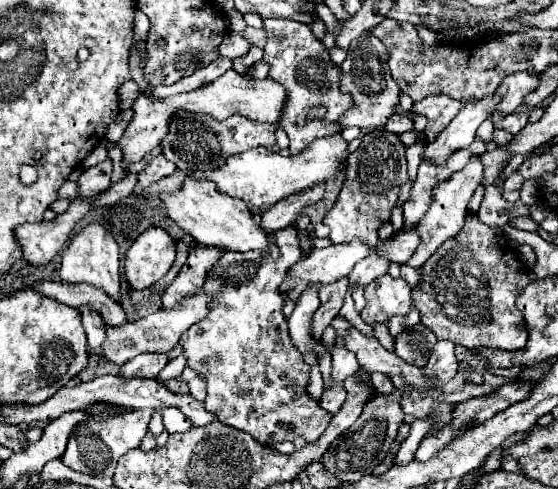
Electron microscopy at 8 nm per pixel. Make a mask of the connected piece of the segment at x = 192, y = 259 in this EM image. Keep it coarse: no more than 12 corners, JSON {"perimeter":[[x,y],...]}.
{"perimeter":[[190,246],[190,256],[166,288],[162,306],[202,288],[220,248]]}

